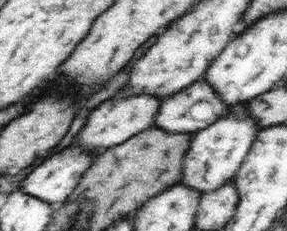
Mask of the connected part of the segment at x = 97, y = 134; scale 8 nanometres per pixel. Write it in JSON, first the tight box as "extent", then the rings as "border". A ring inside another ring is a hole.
{"extent":[74,92,163,157],"border":[[[122,92],[107,101],[101,101],[95,111],[91,111],[85,127],[79,131],[74,143],[85,151],[92,151],[95,157],[99,156],[109,147],[121,145],[133,135],[152,127],[162,101],[163,97],[156,95],[124,95]]]}

